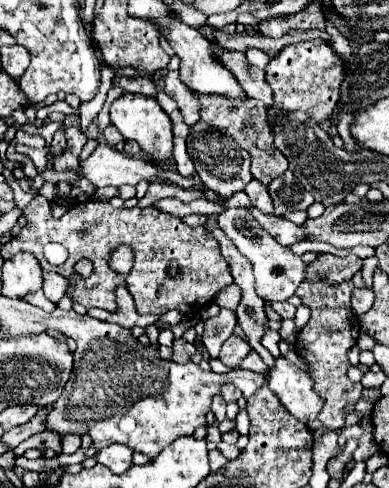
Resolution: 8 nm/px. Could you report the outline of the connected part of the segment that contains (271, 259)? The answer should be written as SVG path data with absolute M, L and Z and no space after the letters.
M227 208L221 214L215 216L215 222L219 228L231 238L231 242L239 248L239 252L253 264L255 270L255 288L263 300L271 302L283 302L289 300L297 286L305 280L305 268L307 264L301 262L299 256L295 256L289 248L277 244L257 222L251 218L251 214L245 208Z

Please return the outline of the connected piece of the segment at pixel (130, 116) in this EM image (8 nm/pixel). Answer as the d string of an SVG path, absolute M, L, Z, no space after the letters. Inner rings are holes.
M123 94L111 104L111 124L123 134L125 140L135 140L141 150L155 162L165 162L173 158L173 130L169 116L161 110L155 98L141 94Z

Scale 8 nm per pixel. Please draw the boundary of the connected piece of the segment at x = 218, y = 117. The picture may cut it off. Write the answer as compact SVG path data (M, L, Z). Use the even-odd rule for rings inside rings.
M197 96L201 110L199 116L203 122L211 124L219 132L231 136L241 148L245 148L251 154L251 172L253 178L259 180L263 186L269 186L273 178L283 174L287 170L287 158L275 148L271 130L267 126L267 106L259 100L247 98L247 100L231 100L227 96Z

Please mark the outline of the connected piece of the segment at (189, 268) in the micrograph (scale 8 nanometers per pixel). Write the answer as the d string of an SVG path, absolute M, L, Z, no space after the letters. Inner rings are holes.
M89 200L89 220L85 224L63 224L61 230L25 226L17 236L1 246L1 256L7 260L15 252L33 252L35 258L43 264L45 270L55 270L63 274L71 286L71 300L85 308L105 308L113 310L113 292L125 284L129 294L135 300L139 314L163 314L167 310L177 310L181 314L199 312L205 308L213 296L227 284L233 282L229 266L219 252L219 242L203 226L187 226L181 218L159 212L155 208L111 208L109 202ZM85 228L85 238L79 236L79 230ZM55 240L69 250L69 258L61 266L49 266L43 258L43 244ZM127 244L133 248L133 268L127 274L119 274L109 266L109 256L115 246ZM79 258L89 258L93 262L93 274L87 280L75 280L73 264Z

